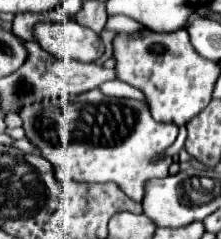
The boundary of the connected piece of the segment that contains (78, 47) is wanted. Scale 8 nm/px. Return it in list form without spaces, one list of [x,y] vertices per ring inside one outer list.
[[[75,20],[63,23],[38,23],[33,28],[37,43],[57,60],[95,62],[103,56],[105,46],[97,32],[77,24]]]

